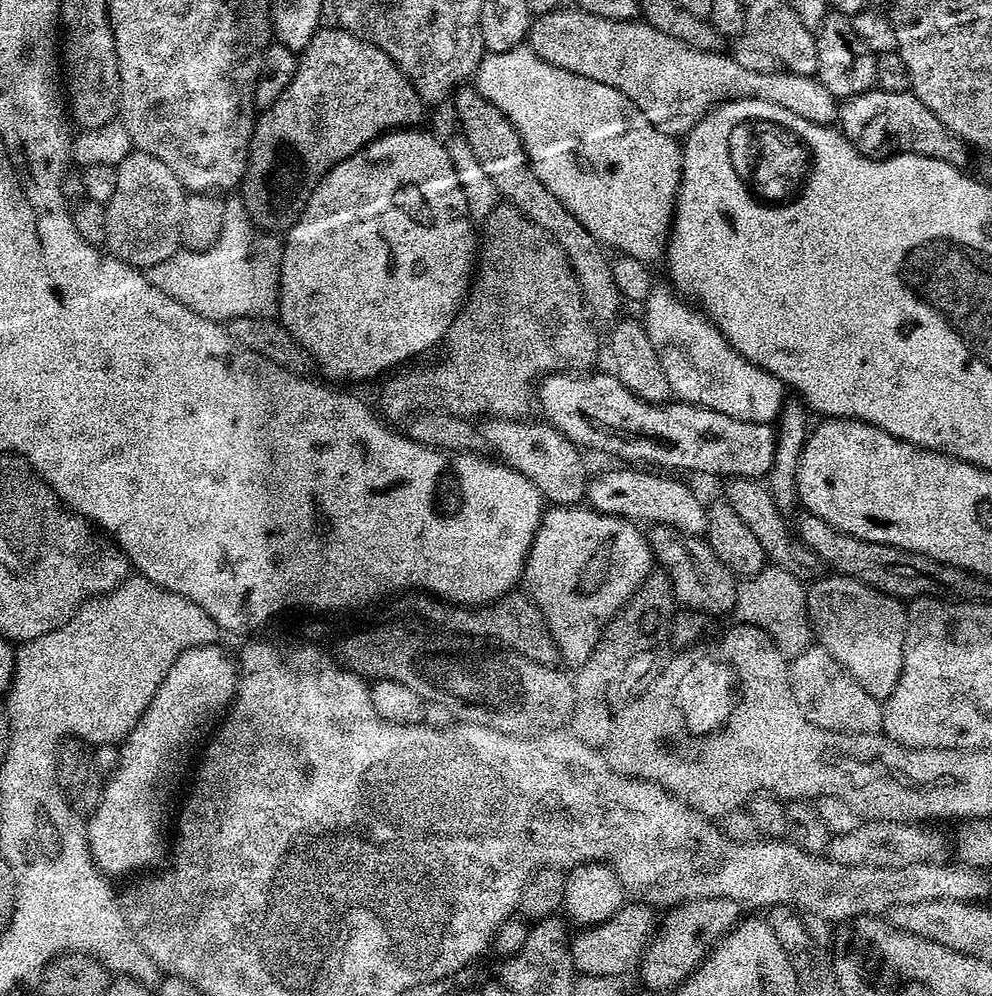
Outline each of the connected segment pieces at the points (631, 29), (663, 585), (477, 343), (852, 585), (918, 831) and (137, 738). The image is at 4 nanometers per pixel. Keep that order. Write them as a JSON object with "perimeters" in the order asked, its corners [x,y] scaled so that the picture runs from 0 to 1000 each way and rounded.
{"perimeters":[[[[561,10],[555,12],[554,14],[543,17],[543,19],[537,23],[534,37],[534,47],[536,51],[542,54],[544,60],[554,62],[554,66],[563,66],[575,74],[583,74],[587,78],[595,78],[599,82],[607,82],[607,86],[615,86],[619,90],[623,90],[628,96],[635,98],[635,102],[639,102],[639,106],[643,106],[643,110],[647,110],[649,117],[652,118],[664,133],[672,137],[680,137],[682,139],[693,138],[695,133],[699,133],[699,131],[714,117],[714,113],[717,112],[718,109],[725,108],[727,104],[739,104],[741,100],[767,100],[768,102],[776,102],[780,106],[788,106],[788,110],[796,110],[796,114],[804,114],[804,118],[813,118],[813,122],[821,122],[825,127],[839,127],[847,119],[848,101],[843,100],[841,94],[837,94],[837,90],[833,90],[833,86],[829,86],[829,82],[824,80],[822,76],[805,76],[793,70],[787,70],[780,74],[763,74],[752,70],[748,66],[744,66],[744,62],[737,55],[700,50],[688,42],[679,42],[679,38],[667,34],[667,30],[659,30],[654,24],[648,22],[612,20],[611,18],[603,18],[602,16],[597,16],[594,12],[586,12],[584,10],[576,10],[577,12],[569,11],[570,10]]],[[[661,572],[641,597],[613,623],[597,659],[579,679],[581,707],[577,710],[575,731],[591,749],[612,752],[621,737],[621,707],[636,707],[642,699],[652,695],[665,678],[675,655],[677,623],[682,610],[677,581],[668,572]]],[[[501,207],[498,215],[494,215],[492,224],[486,229],[486,244],[482,249],[482,268],[478,273],[476,288],[465,308],[464,314],[460,316],[460,321],[454,327],[446,349],[449,349],[448,362],[440,365],[436,369],[431,369],[428,373],[411,373],[408,378],[403,378],[400,382],[395,382],[387,390],[387,395],[383,398],[382,413],[390,421],[406,423],[420,414],[428,412],[433,414],[449,414],[455,418],[466,418],[469,420],[507,420],[510,422],[523,422],[531,419],[532,401],[537,401],[538,387],[545,380],[557,376],[577,376],[582,371],[593,371],[597,365],[597,360],[601,357],[601,333],[599,322],[593,312],[593,304],[589,301],[587,287],[583,287],[583,279],[571,259],[571,255],[557,243],[552,236],[538,223],[526,216],[522,210],[515,207]]],[[[842,576],[822,583],[814,595],[815,624],[826,650],[835,654],[877,701],[894,705],[909,681],[915,610],[900,598],[891,598],[872,586]]],[[[871,823],[860,833],[858,837],[840,839],[833,859],[838,866],[845,869],[857,869],[858,871],[908,871],[909,869],[921,869],[922,867],[938,867],[953,862],[952,854],[957,854],[958,843],[948,835],[943,835],[943,830],[924,829],[922,826],[903,827],[899,823]]],[[[222,649],[197,651],[183,657],[179,665],[175,665],[171,677],[167,677],[167,685],[163,685],[155,705],[151,705],[151,713],[147,713],[139,729],[121,751],[119,773],[108,784],[103,805],[87,827],[89,848],[97,862],[98,871],[106,881],[129,880],[132,876],[141,874],[144,877],[149,873],[144,871],[151,870],[164,855],[166,858],[165,826],[169,823],[169,802],[173,799],[173,790],[181,783],[181,763],[189,761],[193,747],[200,746],[202,742],[205,744],[219,730],[220,724],[238,702],[240,667],[224,652]]]]}

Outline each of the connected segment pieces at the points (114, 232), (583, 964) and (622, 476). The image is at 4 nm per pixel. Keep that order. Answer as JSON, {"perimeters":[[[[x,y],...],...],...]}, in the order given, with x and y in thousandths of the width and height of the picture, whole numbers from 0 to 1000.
{"perimeters":[[[[134,152],[119,169],[119,191],[107,207],[108,252],[132,269],[142,271],[171,263],[183,249],[183,211],[188,211],[190,196],[167,163]]],[[[630,907],[617,924],[600,932],[590,932],[577,940],[577,961],[585,980],[619,980],[629,982],[632,976],[640,977],[653,948],[661,939],[662,913],[656,908]]],[[[629,468],[626,474],[613,474],[610,478],[605,478],[596,483],[593,487],[592,505],[596,507],[602,514],[606,514],[609,518],[623,518],[627,522],[636,522],[642,527],[675,528],[679,532],[683,532],[693,538],[705,538],[707,540],[714,537],[714,512],[711,503],[706,503],[692,487],[688,486],[686,481],[678,480],[673,476],[662,476],[657,472],[649,472],[653,474],[641,474],[640,469]]]]}

